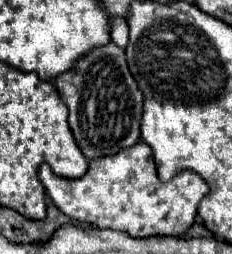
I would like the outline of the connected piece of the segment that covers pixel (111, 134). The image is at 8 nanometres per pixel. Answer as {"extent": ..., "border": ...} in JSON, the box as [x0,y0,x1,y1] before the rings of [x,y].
{"extent":[55,42,143,160],"border":[[[115,42],[91,48],[71,70],[55,78],[55,88],[69,108],[69,126],[85,158],[93,160],[117,154],[121,148],[129,148],[139,142],[143,96],[127,68],[125,50]]]}

